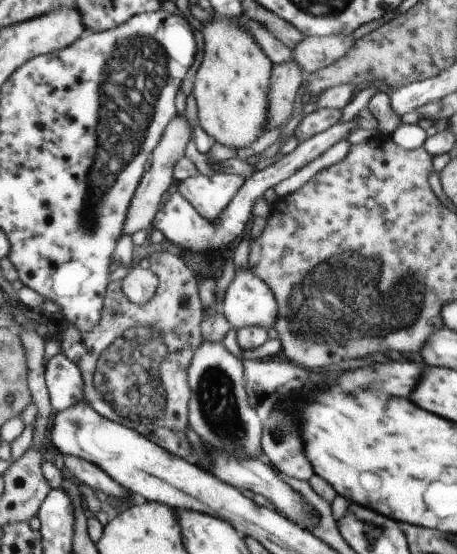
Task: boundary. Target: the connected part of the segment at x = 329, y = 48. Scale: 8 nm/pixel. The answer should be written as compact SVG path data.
M351 35L303 36L291 52L305 78L309 73L337 62L351 43Z

